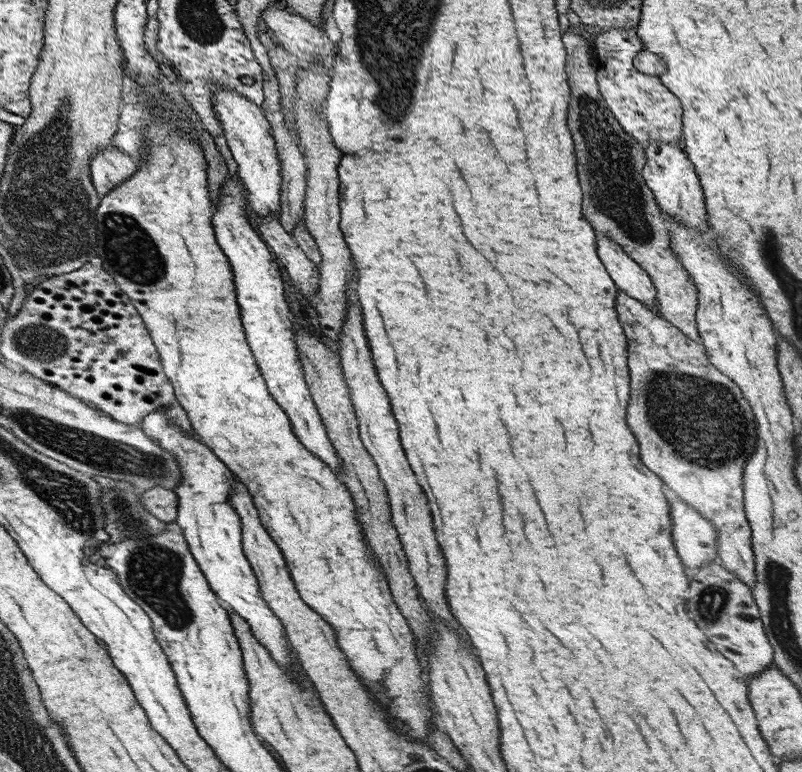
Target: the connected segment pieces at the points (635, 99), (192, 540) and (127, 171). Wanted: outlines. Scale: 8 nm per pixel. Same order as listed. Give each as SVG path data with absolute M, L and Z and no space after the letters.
M611 26L593 35L590 62L595 70L597 90L613 118L643 148L651 141L681 144L682 108L679 99L656 76L643 74L633 67L633 56L643 50L635 30L631 26L627 30Z
M164 409L150 413L138 426L147 437L170 452L178 463L181 478L173 493L177 495L177 516L173 526L177 527L187 543L189 553L195 559L205 582L217 599L249 625L255 640L269 652L269 656L283 670L291 672L293 655L281 621L259 593L259 585L241 548L240 521L237 512L229 504L231 472L215 457L215 454L200 441L189 438L182 431L166 422Z
M110 145L95 152L89 160L90 180L93 189L101 196L113 191L125 178L137 170L137 164L127 154L121 154Z

